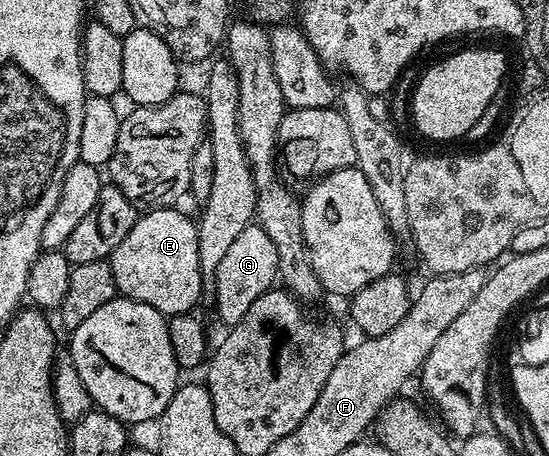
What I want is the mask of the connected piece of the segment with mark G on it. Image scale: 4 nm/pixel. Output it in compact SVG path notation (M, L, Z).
M253 222L246 230L242 230L242 234L238 234L238 238L234 238L216 271L216 312L224 326L237 324L246 314L246 310L250 310L250 306L254 306L254 302L258 302L262 294L270 291L277 280L278 250L274 250L270 234L266 234L259 223Z

